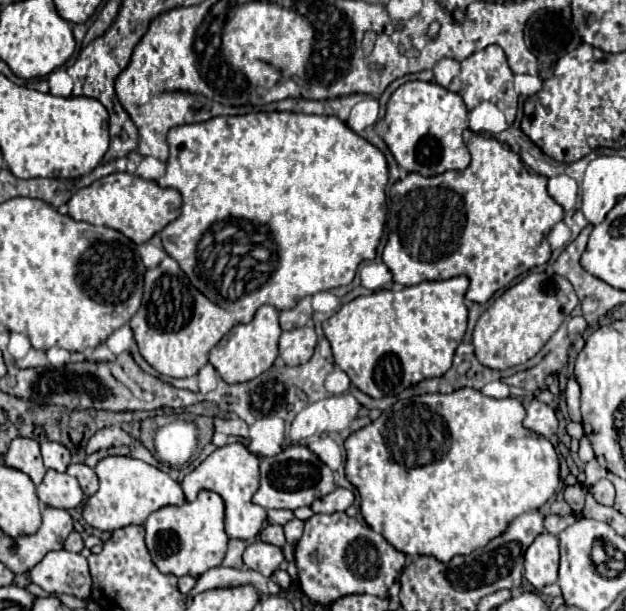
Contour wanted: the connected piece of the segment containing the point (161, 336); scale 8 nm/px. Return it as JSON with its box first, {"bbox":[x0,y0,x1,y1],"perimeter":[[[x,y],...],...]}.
{"bbox":[130,257,236,379],"perimeter":[[[166,257],[144,275],[144,297],[138,315],[130,319],[140,355],[160,375],[182,379],[196,375],[208,363],[208,351],[236,325],[234,317],[210,303],[186,277],[180,265]]]}

